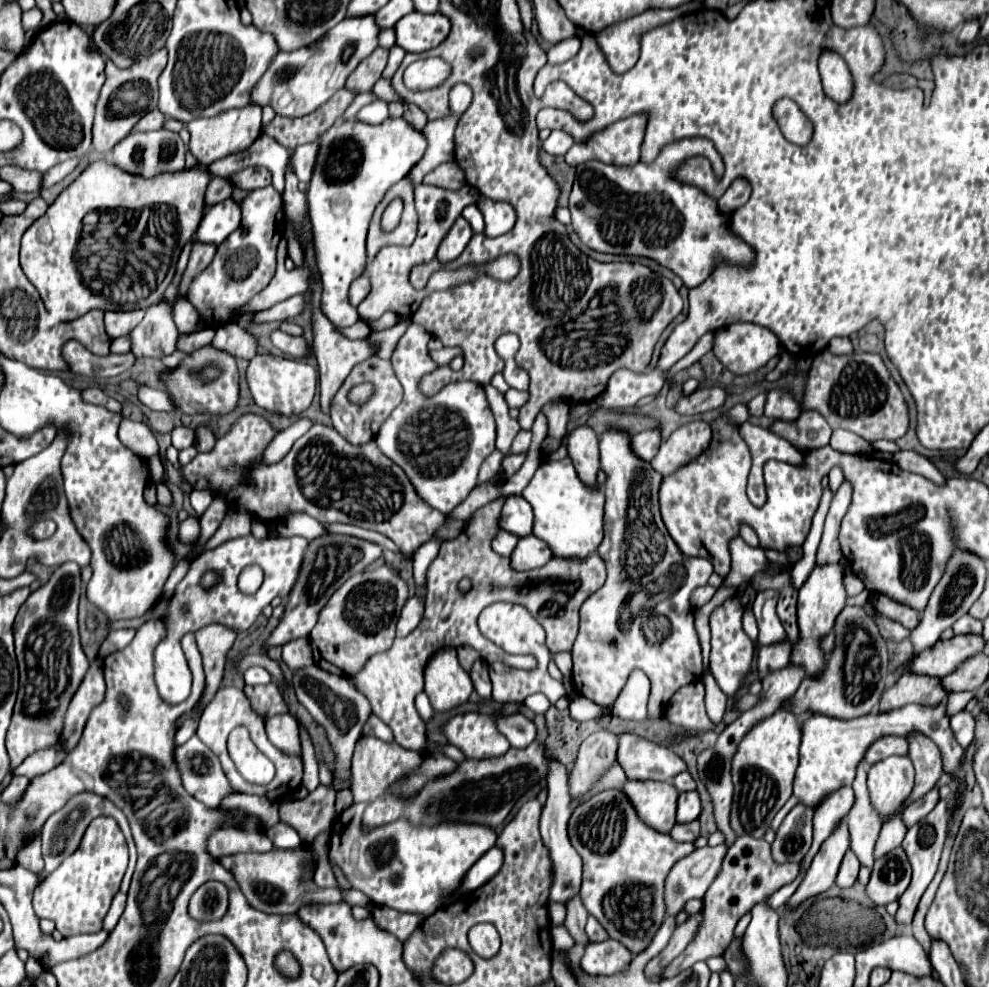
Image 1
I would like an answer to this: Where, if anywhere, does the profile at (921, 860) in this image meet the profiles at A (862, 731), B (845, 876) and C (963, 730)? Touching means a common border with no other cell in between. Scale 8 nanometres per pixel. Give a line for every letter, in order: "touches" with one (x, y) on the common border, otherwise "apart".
A: touches (947, 812)
B: apart
C: apart

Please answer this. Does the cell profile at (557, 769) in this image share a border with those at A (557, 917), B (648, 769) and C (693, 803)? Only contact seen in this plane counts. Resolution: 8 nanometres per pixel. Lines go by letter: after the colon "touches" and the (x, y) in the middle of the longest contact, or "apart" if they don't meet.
A: touches (558, 903)
B: apart
C: apart

